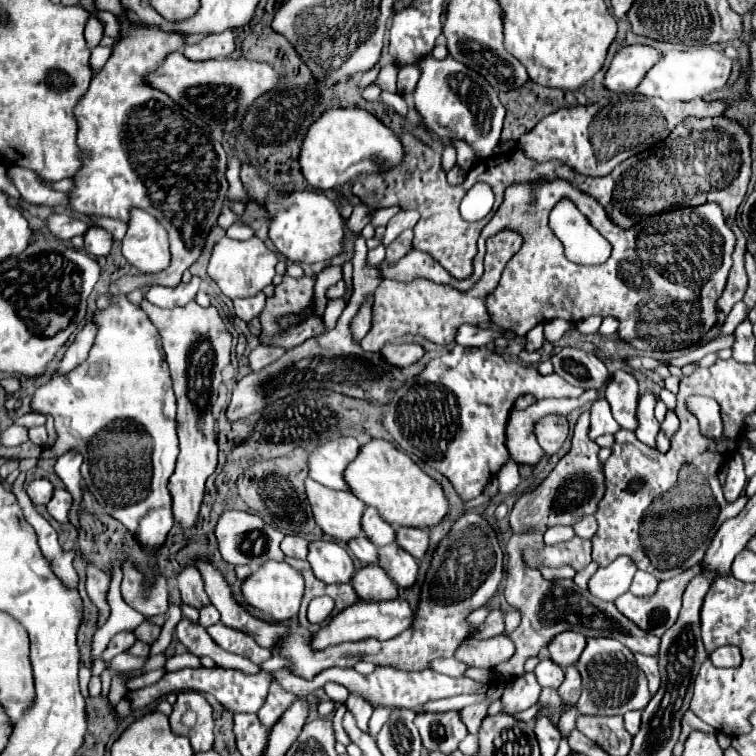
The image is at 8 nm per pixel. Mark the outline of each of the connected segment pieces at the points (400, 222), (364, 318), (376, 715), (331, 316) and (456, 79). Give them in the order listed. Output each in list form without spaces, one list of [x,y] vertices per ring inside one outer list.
[[[398,212],[386,226],[386,236],[384,236],[384,246],[388,246],[400,232],[406,228],[414,228],[418,222],[418,212]]]
[[[372,296],[362,304],[360,312],[356,314],[356,318],[352,320],[352,338],[358,342],[366,336],[366,332],[370,330],[370,306],[372,306]]]
[[[376,708],[368,724],[368,733],[376,736],[382,726],[389,721],[393,710],[387,708]]]
[[[341,298],[333,299],[327,302],[324,311],[324,322],[326,326],[325,332],[335,327],[336,322],[345,307],[345,303]]]
[[[430,54],[418,62],[422,76],[414,92],[416,110],[422,114],[424,122],[442,138],[442,140],[464,140],[468,142],[478,158],[488,158],[500,142],[504,106],[498,100],[498,92],[474,70],[456,62],[452,56],[436,60]]]

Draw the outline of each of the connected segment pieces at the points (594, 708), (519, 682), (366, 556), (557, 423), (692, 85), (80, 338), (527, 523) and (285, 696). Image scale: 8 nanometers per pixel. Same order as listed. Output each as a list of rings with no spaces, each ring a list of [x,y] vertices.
[[[588,638],[588,644],[578,660],[578,672],[582,674],[582,696],[576,702],[578,714],[590,716],[616,716],[630,710],[646,708],[650,702],[648,680],[638,670],[634,654],[614,638]]]
[[[526,672],[524,676],[516,678],[504,688],[502,702],[504,702],[506,714],[516,714],[534,706],[540,698],[540,692],[542,692],[542,686],[538,684],[534,672]]]
[[[360,536],[356,540],[350,540],[348,546],[354,552],[354,556],[360,558],[364,564],[378,564],[378,548],[368,538]]]
[[[546,416],[536,424],[536,438],[548,456],[556,454],[562,448],[568,434],[568,420],[560,416]]]
[[[702,46],[696,50],[672,50],[662,56],[662,60],[646,74],[646,78],[638,84],[634,92],[644,94],[644,96],[658,96],[664,100],[682,100],[690,102],[694,98],[706,98],[710,92],[724,88],[724,84],[730,78],[732,70],[732,60],[724,56],[724,52],[712,48],[712,46]]]
[[[90,321],[78,332],[78,336],[74,338],[74,342],[68,346],[68,350],[66,350],[64,358],[58,362],[58,368],[56,368],[56,372],[52,374],[52,378],[62,376],[62,374],[66,374],[68,370],[78,368],[78,366],[88,358],[90,346],[94,344],[94,338],[96,338],[96,325]]]
[[[582,412],[572,438],[570,452],[556,464],[552,474],[534,490],[528,494],[522,494],[518,502],[514,504],[508,520],[512,526],[512,532],[546,532],[552,526],[572,526],[584,516],[594,516],[598,510],[598,502],[602,500],[604,490],[604,474],[602,474],[602,462],[598,458],[600,446],[588,438],[590,430],[590,412]]]
[[[274,682],[274,686],[270,686],[270,694],[266,696],[264,706],[258,710],[260,722],[270,728],[292,702],[294,702],[294,696],[286,690],[282,690],[282,686],[278,686],[278,682]]]

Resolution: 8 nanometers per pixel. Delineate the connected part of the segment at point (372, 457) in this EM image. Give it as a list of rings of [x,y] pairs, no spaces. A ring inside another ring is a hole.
[[[386,440],[368,442],[358,458],[346,468],[344,478],[352,492],[366,504],[374,506],[378,514],[396,526],[414,526],[414,528],[432,528],[442,522],[448,514],[448,498],[442,490],[442,484],[428,476],[420,466],[402,450],[394,448]]]

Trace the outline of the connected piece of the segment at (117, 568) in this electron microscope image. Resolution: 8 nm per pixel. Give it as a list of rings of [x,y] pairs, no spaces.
[[[115,560],[112,564],[112,584],[110,584],[110,594],[108,594],[108,602],[110,602],[112,612],[110,612],[108,622],[100,630],[96,630],[96,634],[94,634],[92,662],[102,656],[102,652],[108,646],[108,642],[112,640],[112,636],[116,636],[118,632],[126,632],[126,630],[134,632],[134,628],[146,620],[140,612],[136,612],[134,608],[130,608],[124,602],[124,598],[120,594],[122,578],[121,564],[118,560]]]

